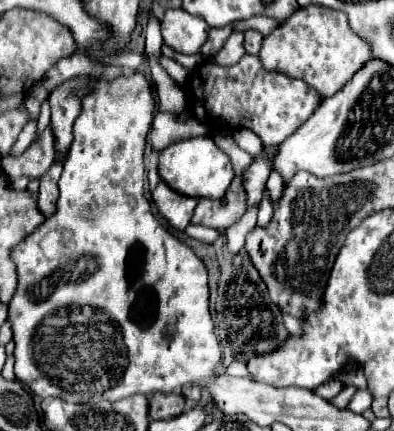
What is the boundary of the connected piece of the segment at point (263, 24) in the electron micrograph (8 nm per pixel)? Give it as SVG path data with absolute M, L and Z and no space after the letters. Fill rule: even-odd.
M268 16L248 18L247 20L237 21L233 25L234 31L246 32L246 30L254 29L258 30L258 32L262 32L264 36L266 36L268 32L272 32L274 28L278 28L278 22L276 22L276 20L272 20L272 18L268 18Z

